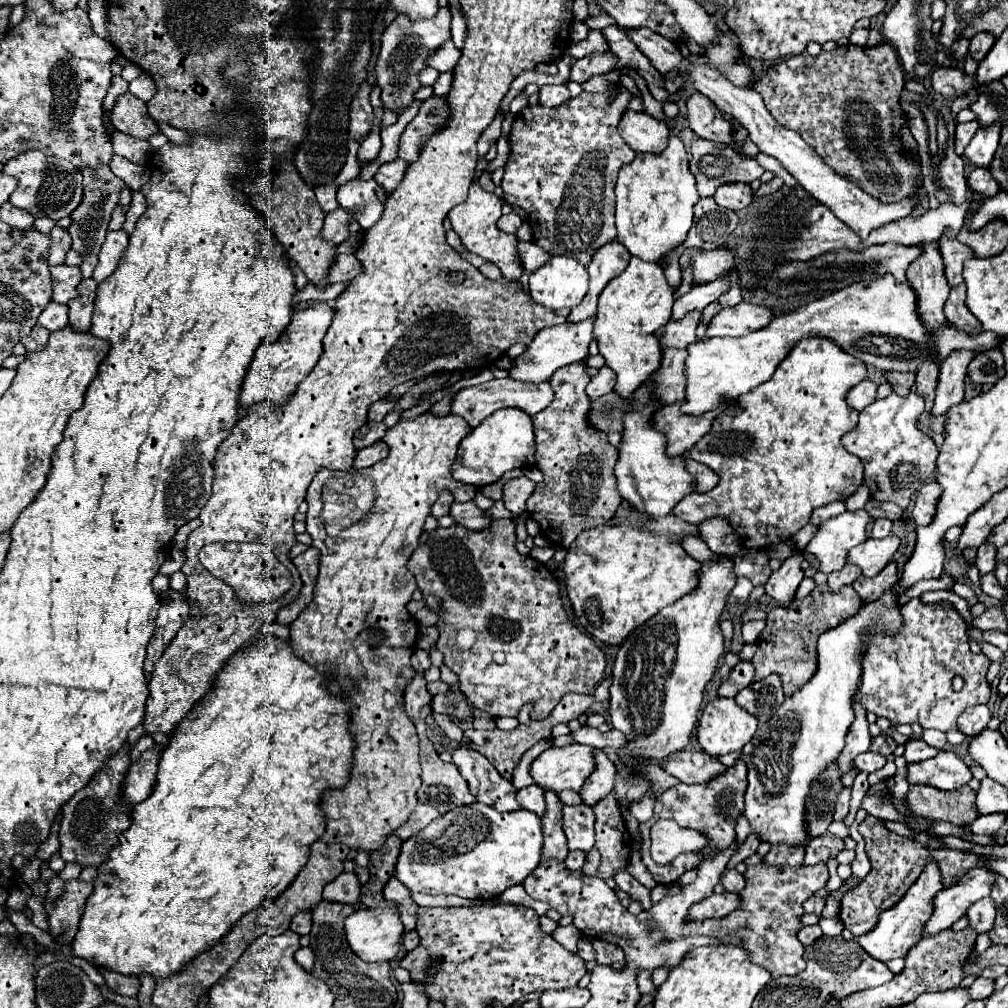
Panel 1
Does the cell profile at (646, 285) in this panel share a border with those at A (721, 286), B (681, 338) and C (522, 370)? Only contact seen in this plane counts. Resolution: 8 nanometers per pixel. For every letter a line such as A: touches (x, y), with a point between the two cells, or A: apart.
A: touches (671, 309)
B: touches (657, 337)
C: touches (592, 328)

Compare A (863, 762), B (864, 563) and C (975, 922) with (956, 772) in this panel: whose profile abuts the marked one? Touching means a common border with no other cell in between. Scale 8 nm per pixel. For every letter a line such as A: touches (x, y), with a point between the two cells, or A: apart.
A: apart
B: apart
C: apart

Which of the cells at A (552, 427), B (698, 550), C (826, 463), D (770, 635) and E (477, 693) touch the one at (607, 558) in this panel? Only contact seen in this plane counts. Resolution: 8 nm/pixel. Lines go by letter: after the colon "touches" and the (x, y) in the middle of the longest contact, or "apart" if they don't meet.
A: touches (582, 531)
B: touches (686, 551)
C: touches (684, 520)
D: apart
E: touches (591, 636)

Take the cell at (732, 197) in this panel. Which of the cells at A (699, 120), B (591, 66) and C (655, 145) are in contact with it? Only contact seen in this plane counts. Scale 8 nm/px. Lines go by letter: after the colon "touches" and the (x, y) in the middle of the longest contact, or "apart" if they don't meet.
A: apart
B: apart
C: apart

